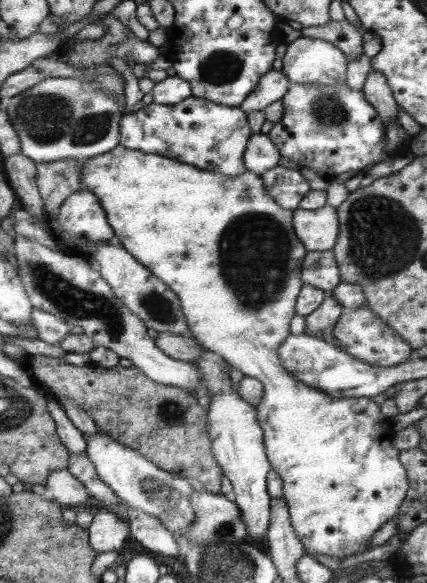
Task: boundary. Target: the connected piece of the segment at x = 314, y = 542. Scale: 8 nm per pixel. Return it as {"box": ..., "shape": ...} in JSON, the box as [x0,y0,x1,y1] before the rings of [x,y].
{"box":[82,146,408,559],"shape":[[[117,146],[109,152],[97,157],[84,159],[82,164],[82,189],[91,191],[95,198],[99,200],[102,210],[106,212],[106,219],[110,226],[114,227],[115,238],[120,245],[134,255],[134,258],[142,263],[147,270],[153,272],[157,279],[161,279],[167,287],[178,295],[181,303],[182,313],[186,317],[189,326],[188,335],[193,337],[195,342],[201,345],[204,350],[213,351],[225,359],[225,363],[235,370],[239,370],[245,377],[255,378],[261,383],[262,395],[255,409],[258,411],[258,422],[261,425],[264,437],[266,457],[269,459],[271,470],[279,475],[282,482],[282,499],[288,508],[288,517],[293,532],[305,547],[305,554],[323,554],[333,558],[348,559],[354,554],[359,554],[366,550],[368,542],[374,533],[382,528],[387,521],[394,518],[405,498],[408,489],[408,478],[405,469],[397,460],[397,450],[377,450],[381,442],[389,438],[389,417],[383,416],[380,406],[370,398],[331,398],[323,391],[311,388],[303,384],[294,375],[289,374],[282,365],[278,355],[278,349],[282,342],[291,334],[289,332],[290,320],[294,316],[296,298],[302,289],[302,267],[301,262],[307,250],[302,245],[302,241],[294,233],[293,212],[286,208],[279,207],[271,196],[267,193],[265,184],[260,176],[249,171],[239,175],[239,177],[227,177],[215,172],[200,170],[178,160],[165,158],[162,155],[144,154],[137,150],[128,150],[126,147]]]}

